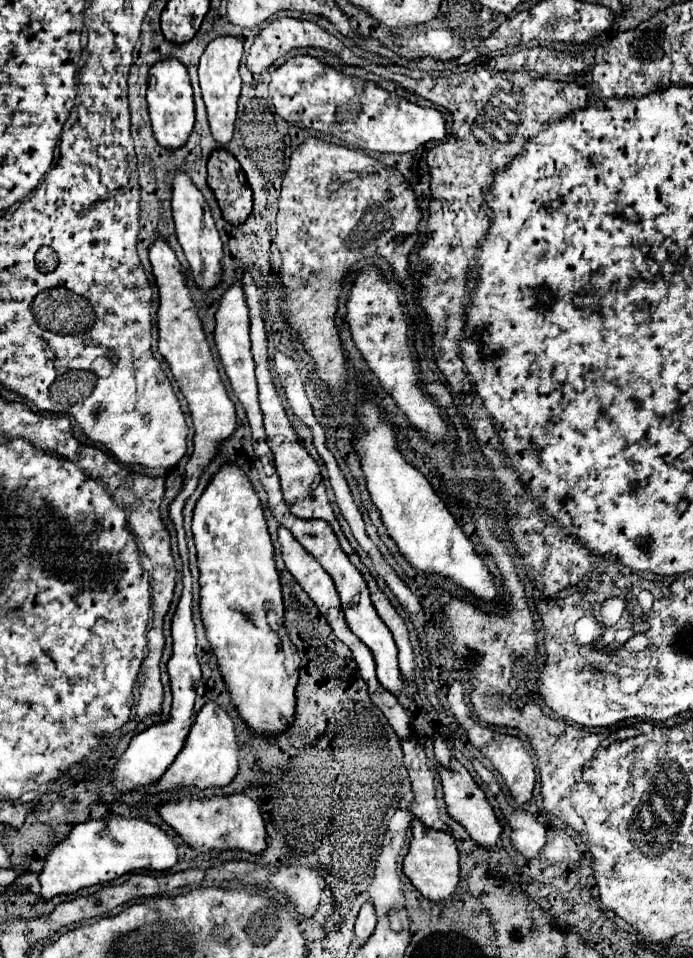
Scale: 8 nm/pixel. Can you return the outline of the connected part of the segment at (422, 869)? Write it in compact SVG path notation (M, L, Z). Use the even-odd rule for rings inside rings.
M412 820L412 840L410 850L404 856L404 874L410 878L410 882L418 888L418 892L430 900L444 902L450 900L454 894L458 880L460 880L460 866L458 866L458 850L456 842L450 836L450 832L440 832L426 828L420 820Z

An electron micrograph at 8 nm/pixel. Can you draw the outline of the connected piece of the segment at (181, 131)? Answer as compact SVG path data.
M176 58L160 60L150 68L150 82L148 82L148 110L152 118L152 132L156 142L166 150L178 150L186 144L194 128L194 100L192 100L192 86L184 64Z

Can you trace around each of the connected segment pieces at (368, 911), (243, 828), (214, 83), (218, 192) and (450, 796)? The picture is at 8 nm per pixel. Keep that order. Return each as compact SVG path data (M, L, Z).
M366 902L360 912L358 912L358 918L356 918L356 936L360 942L366 942L370 938L370 934L374 932L374 926L376 926L376 914L374 914L374 906L370 902Z
M232 794L226 798L214 796L204 800L182 798L178 802L160 806L158 812L164 818L164 822L170 824L178 832L178 836L198 852L244 850L250 854L262 854L266 848L266 830L258 804L244 794Z
M222 36L222 38L212 40L212 44L208 44L208 48L204 50L204 56L200 58L200 66L198 66L200 88L202 88L202 98L204 98L206 112L208 112L210 130L212 130L214 140L220 142L222 146L232 140L232 132L234 132L236 108L238 108L238 98L240 98L240 74L238 74L240 58L242 58L240 38Z
M220 148L208 160L208 186L226 222L238 226L252 212L252 190L236 158Z
M452 758L450 760L450 768L442 768L438 764L438 774L440 774L440 782L444 786L444 802L446 802L446 810L448 814L458 820L470 834L472 840L476 840L480 846L484 848L494 848L500 840L500 834L502 834L502 826L492 810L492 806L488 804L486 800L486 794L476 786L474 778L468 774L468 770L456 760Z

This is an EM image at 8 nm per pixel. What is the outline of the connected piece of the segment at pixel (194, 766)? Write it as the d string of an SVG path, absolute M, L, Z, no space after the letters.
M208 702L198 712L184 750L164 772L164 776L156 784L146 788L146 794L170 792L170 790L178 790L180 786L192 786L198 790L220 788L232 782L236 770L238 770L238 744L236 744L234 724L222 706L218 706L216 702Z

